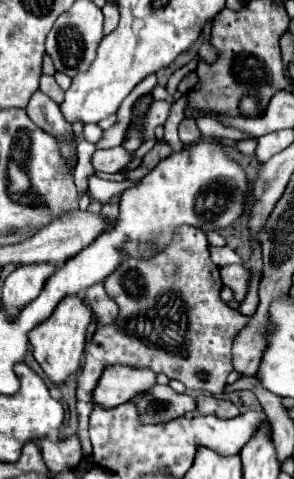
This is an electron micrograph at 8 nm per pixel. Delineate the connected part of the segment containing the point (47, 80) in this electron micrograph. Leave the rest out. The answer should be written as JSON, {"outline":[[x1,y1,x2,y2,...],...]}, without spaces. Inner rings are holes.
{"outline":[[43,75,43,77,41,77,39,89,41,89,45,95,49,95,57,105,61,105,63,99,65,99,65,91,63,91,63,89,55,83,55,79,49,77,49,75]]}

